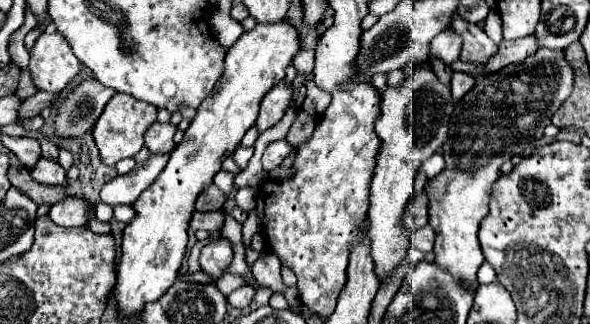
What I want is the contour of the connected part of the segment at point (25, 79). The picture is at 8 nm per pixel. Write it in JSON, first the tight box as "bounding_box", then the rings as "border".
{"bounding_box":[16,69,38,99],"border":[[[24,69],[24,71],[22,71],[22,75],[20,75],[20,85],[18,85],[16,95],[18,95],[20,99],[26,99],[26,97],[34,95],[36,91],[38,91],[38,87],[34,85],[34,81],[32,81],[32,77],[30,77],[30,71],[28,71],[28,69]]]}

